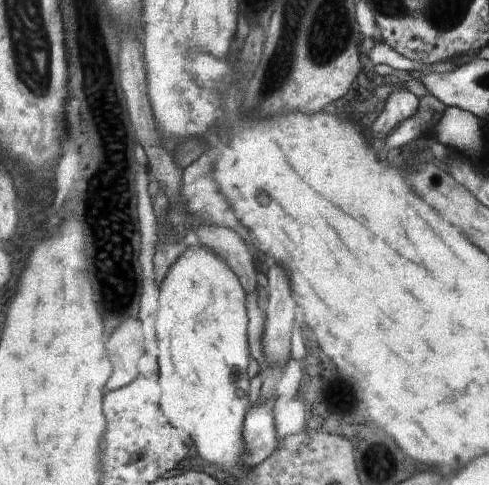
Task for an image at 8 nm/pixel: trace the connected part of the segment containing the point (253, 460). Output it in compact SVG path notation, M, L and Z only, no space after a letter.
M275 396L264 403L253 404L248 410L247 416L244 417L243 444L247 446L247 454L243 458L243 466L251 468L251 466L255 467L259 465L280 447L281 442L277 438L277 432L275 432L275 414L273 414L273 408L275 408Z

